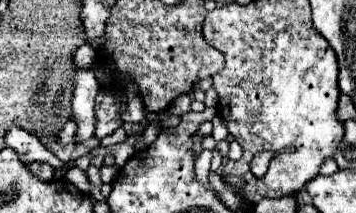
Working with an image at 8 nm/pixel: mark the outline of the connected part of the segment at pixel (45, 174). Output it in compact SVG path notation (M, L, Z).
M33 163L33 165L29 165L29 171L43 181L49 181L53 175L53 169L47 163Z

